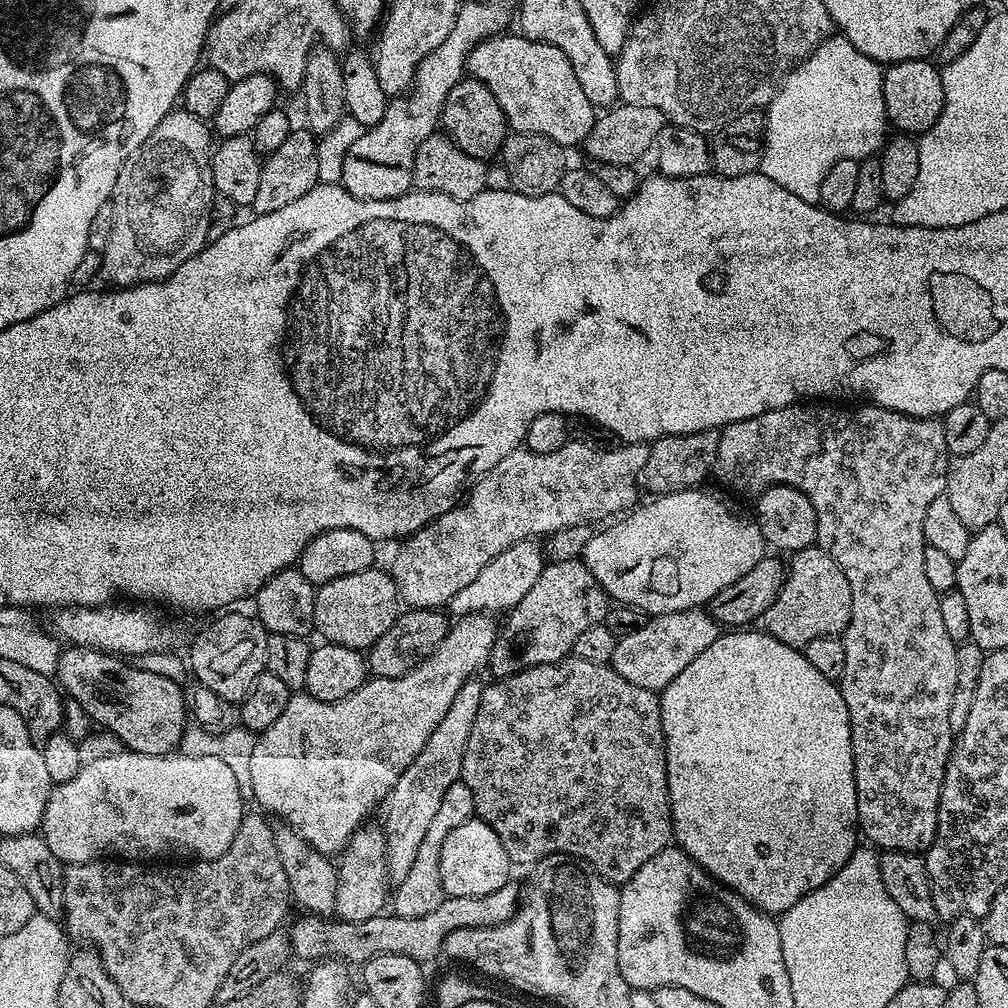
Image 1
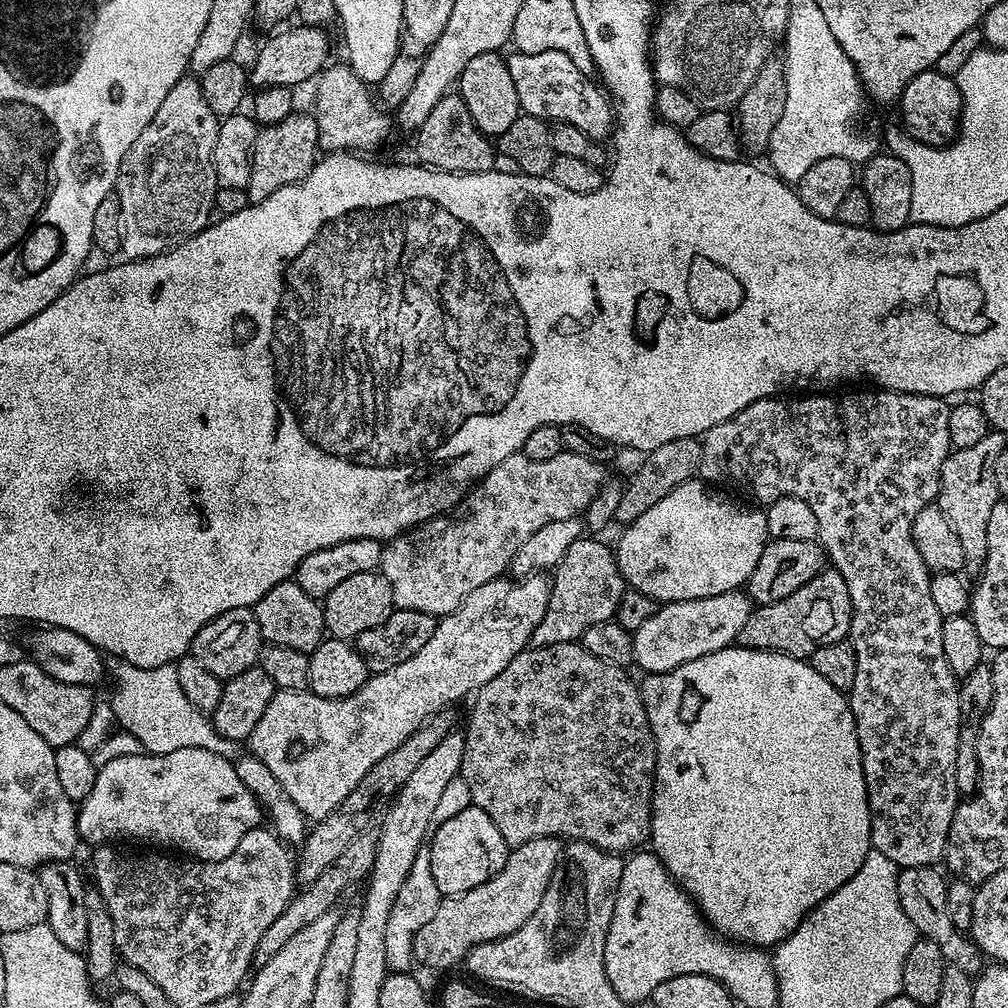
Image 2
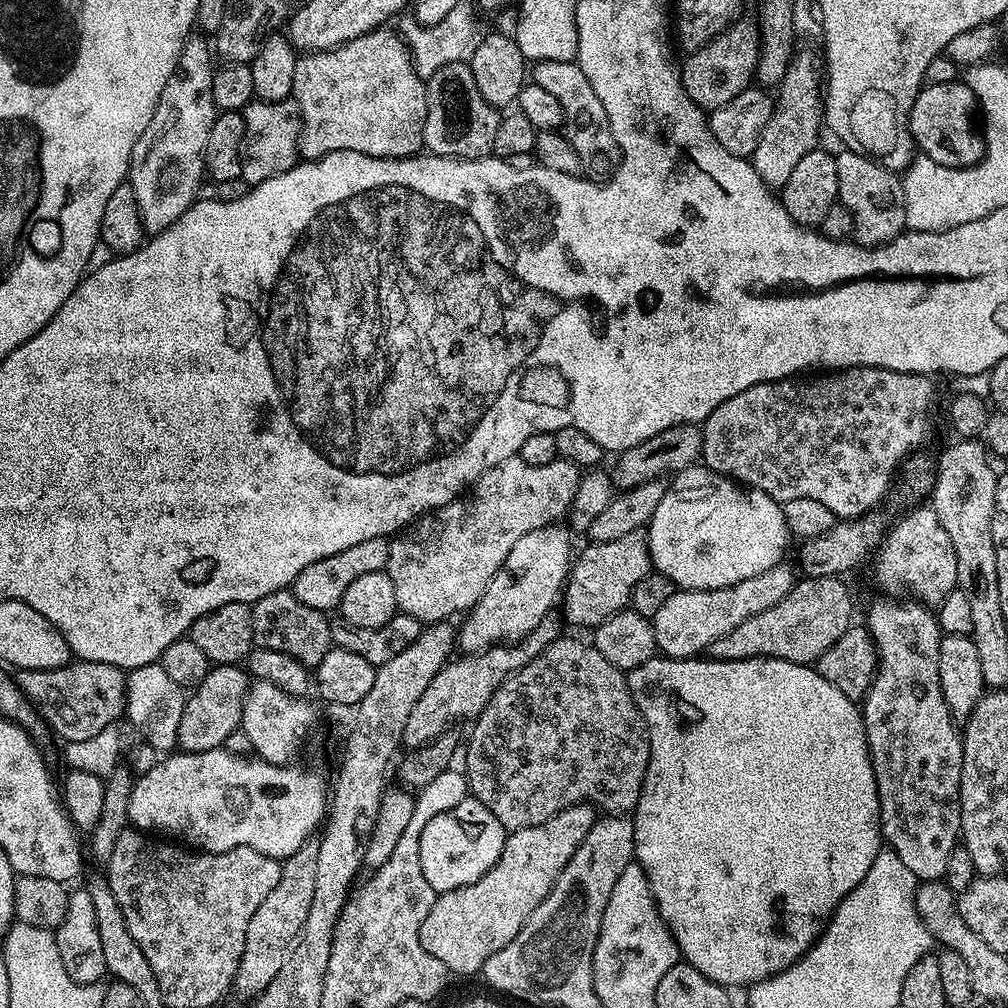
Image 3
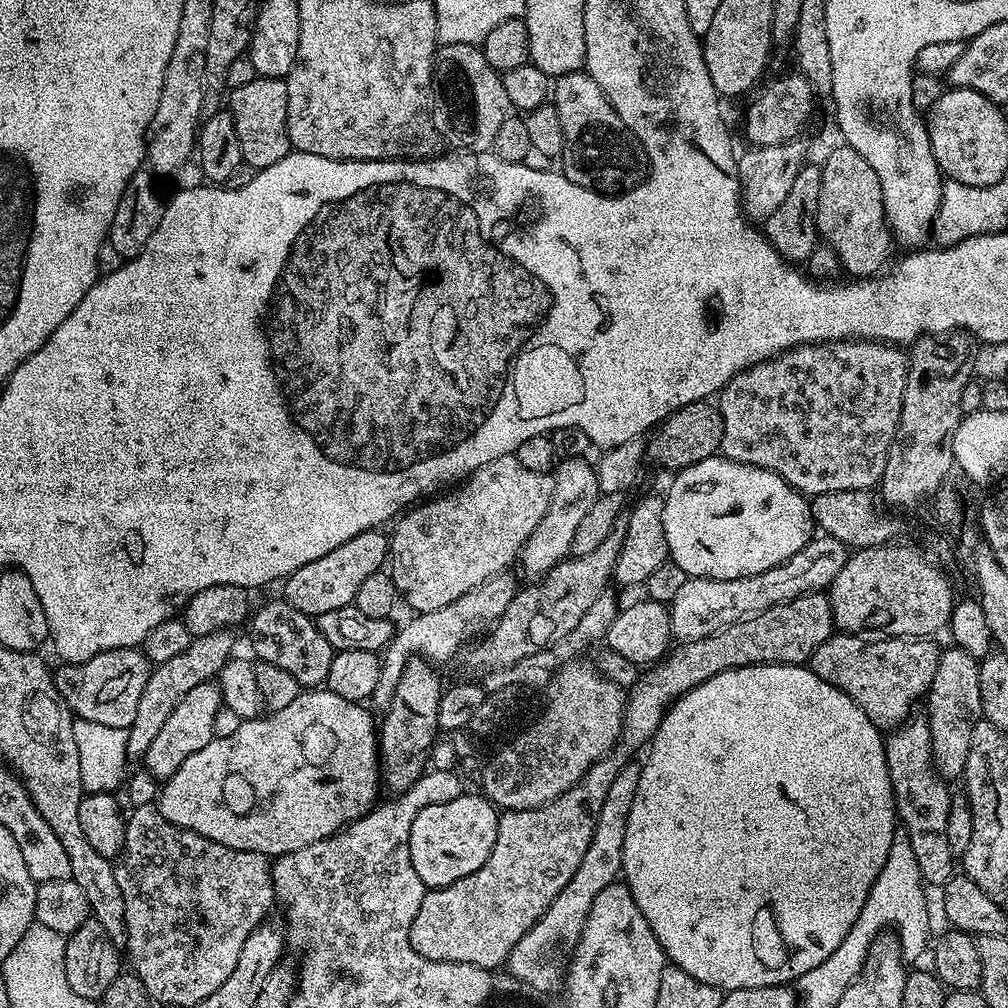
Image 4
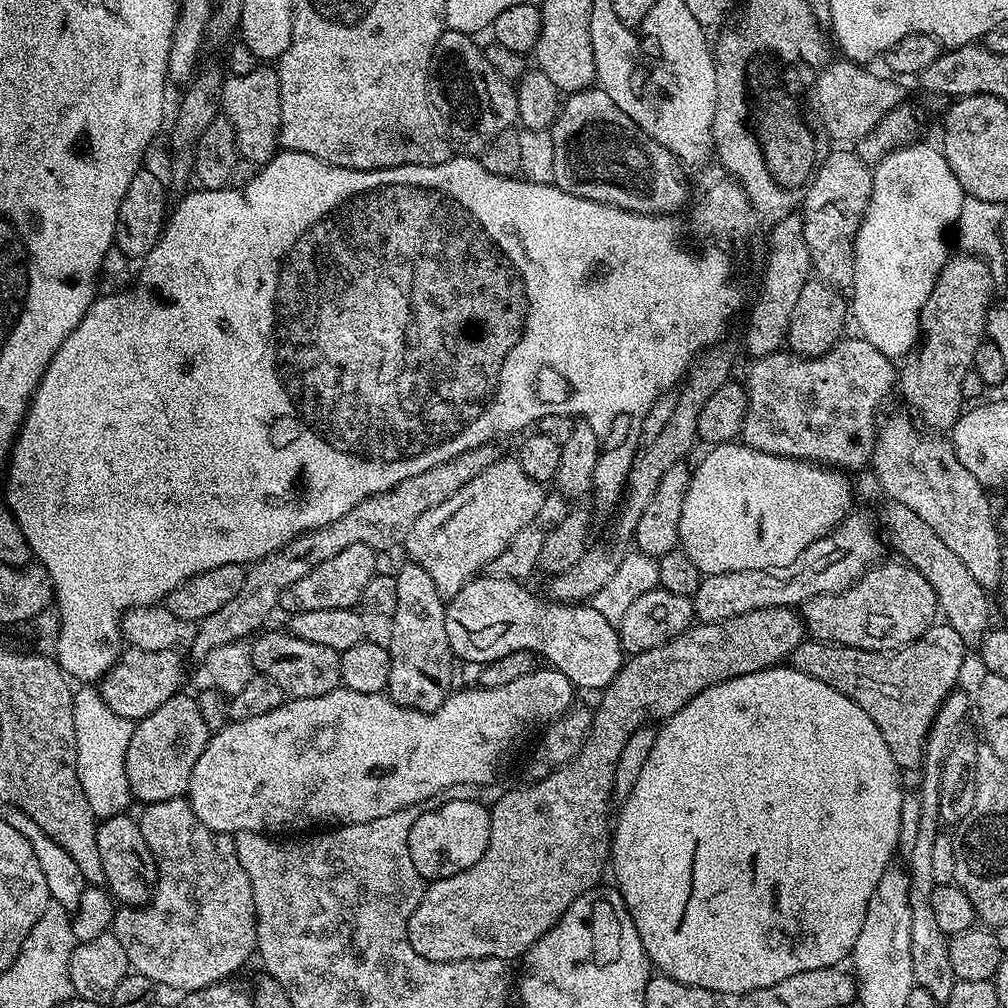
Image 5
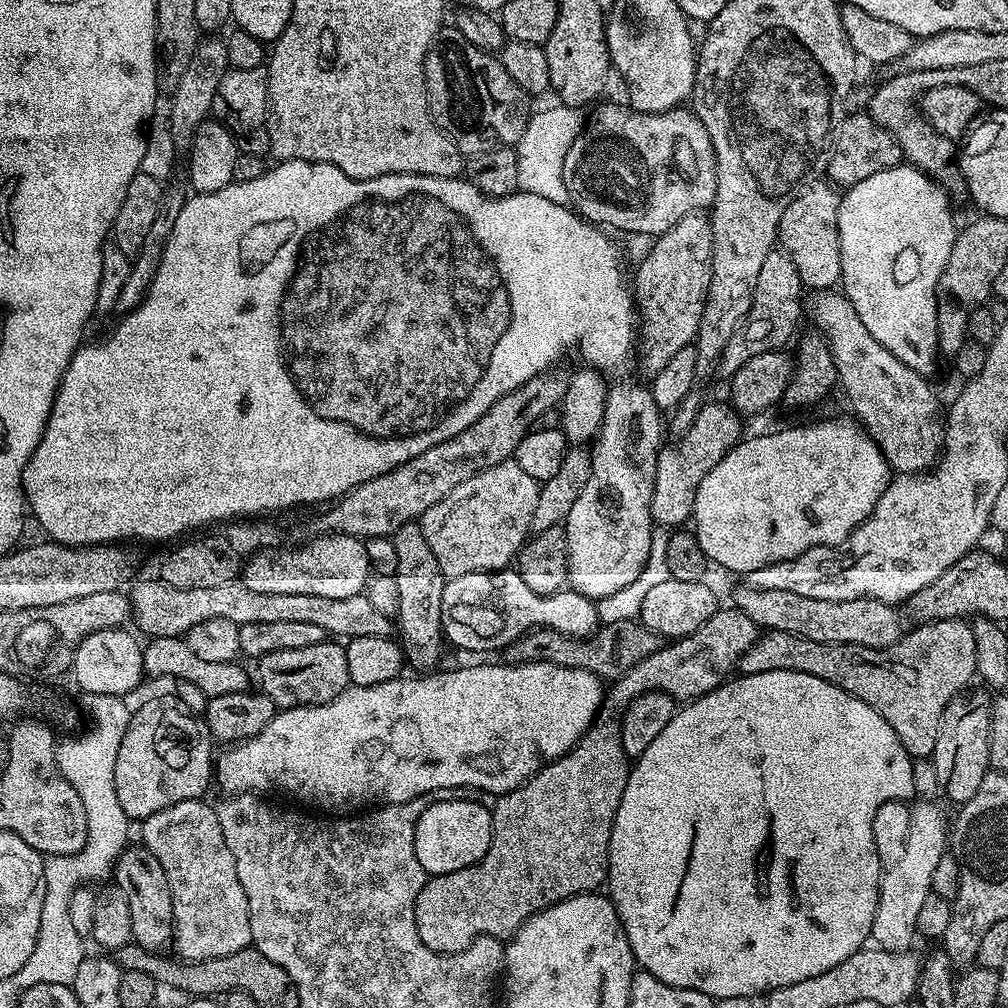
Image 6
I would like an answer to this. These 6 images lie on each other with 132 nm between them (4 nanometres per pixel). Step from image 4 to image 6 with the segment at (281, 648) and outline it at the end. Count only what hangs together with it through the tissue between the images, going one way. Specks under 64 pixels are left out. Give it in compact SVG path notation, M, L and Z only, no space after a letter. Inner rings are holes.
M325 642L298 650L274 650L274 654L261 656L259 691L265 692L280 710L330 702L350 686L344 649L343 643Z

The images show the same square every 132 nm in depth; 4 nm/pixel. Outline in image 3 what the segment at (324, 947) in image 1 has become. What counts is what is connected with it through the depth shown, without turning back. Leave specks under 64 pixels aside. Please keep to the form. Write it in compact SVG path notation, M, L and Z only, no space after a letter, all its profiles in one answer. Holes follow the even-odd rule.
M575 804L554 814L554 818L546 818L546 822L538 822L538 826L526 826L509 831L505 835L504 849L498 862L490 871L482 874L478 882L437 895L434 906L430 906L430 914L426 914L426 922L422 922L420 927L422 950L426 950L426 954L434 954L434 958L438 958L438 962L442 962L442 966L446 966L449 973L456 975L457 972L460 976L472 976L476 972L477 975L483 969L486 958L498 954L502 946L510 943L518 934L518 930L522 930L526 918L530 918L530 914L538 910L546 894L550 894L566 862L574 858L574 850L578 850L586 834L590 834L597 818L597 809L591 804Z

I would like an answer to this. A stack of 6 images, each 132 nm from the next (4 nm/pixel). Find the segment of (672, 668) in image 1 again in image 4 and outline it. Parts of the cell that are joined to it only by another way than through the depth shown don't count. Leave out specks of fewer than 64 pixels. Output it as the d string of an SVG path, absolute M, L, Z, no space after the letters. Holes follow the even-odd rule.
M820 534L809 540L806 547L798 550L798 554L770 570L762 570L762 574L725 580L693 576L682 582L668 609L672 639L681 644L694 642L698 638L706 638L710 634L721 632L731 624L741 624L744 620L754 618L782 602L793 600L807 592L824 592L831 589L838 570L842 570L849 555L849 545L838 542L832 536Z

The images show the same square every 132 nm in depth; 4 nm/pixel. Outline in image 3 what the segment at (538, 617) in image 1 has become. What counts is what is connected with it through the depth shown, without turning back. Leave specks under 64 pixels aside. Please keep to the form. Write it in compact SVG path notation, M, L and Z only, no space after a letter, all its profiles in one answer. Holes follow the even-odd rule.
M643 531L631 532L614 542L592 542L584 553L575 557L572 571L568 573L568 583L562 593L563 619L577 624L580 628L594 630L606 618L625 611L629 607L632 591L652 568L648 554L648 538Z

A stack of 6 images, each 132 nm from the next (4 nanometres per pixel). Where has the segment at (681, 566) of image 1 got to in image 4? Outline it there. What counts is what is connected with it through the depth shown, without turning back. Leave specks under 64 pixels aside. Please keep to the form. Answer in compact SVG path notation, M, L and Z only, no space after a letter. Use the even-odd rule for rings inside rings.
M714 455L706 458L697 464L691 464L679 469L669 486L668 492L663 493L664 509L662 510L662 527L666 530L666 546L671 563L682 566L682 570L689 578L701 576L702 578L714 578L715 580L725 580L726 578L738 578L739 576L749 576L750 574L762 574L762 570L770 570L782 562L786 562L798 550L802 550L808 545L809 540L814 536L814 525L812 522L812 509L809 501L801 493L797 492L778 474L774 474L769 468L755 468L742 462L727 460L725 456Z

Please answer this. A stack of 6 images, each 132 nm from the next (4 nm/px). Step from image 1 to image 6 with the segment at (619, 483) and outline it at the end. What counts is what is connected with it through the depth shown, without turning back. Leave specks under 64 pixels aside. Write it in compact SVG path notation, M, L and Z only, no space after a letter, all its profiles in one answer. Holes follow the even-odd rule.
M511 459L474 474L474 478L466 478L442 502L430 506L418 523L445 578L507 569L532 532L540 486L541 481L530 478Z

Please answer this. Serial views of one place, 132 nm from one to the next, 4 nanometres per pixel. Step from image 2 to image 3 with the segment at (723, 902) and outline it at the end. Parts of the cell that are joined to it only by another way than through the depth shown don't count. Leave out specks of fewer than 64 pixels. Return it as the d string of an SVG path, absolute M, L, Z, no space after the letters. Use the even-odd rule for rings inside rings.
M657 654L651 656L646 662L642 662L642 666L632 668L627 672L626 678L627 688L630 690L630 694L634 698L634 702L638 706L638 710L648 727L648 745L650 746L646 778L642 782L640 797L636 803L634 815L631 817L631 822L634 826L634 846L636 847L635 863L642 866L642 870L650 882L650 890L654 894L654 902L658 906L658 914L666 922L670 934L676 940L676 945L680 947L681 957L683 957L686 963L694 966L694 970L702 970L702 974L706 974L706 978L710 978L714 982L725 985L732 990L735 990L739 984L751 986L762 982L766 978L786 970L798 958L808 952L809 948L815 944L820 933L824 931L828 920L842 902L842 898L846 898L846 894L850 894L850 890L854 890L854 886L858 886L858 882L862 882L862 878L866 878L866 870L870 870L870 865L874 862L874 858L882 851L878 786L874 782L874 770L872 769L872 759L868 753L864 717L861 709L858 707L857 701L846 698L846 694L842 694L842 690L838 690L835 686L830 686L830 682L826 682L826 678L822 678L822 674L818 674L815 667L807 664L786 662L785 660L767 660L761 656L753 660L713 660L711 658L673 660L671 656Z

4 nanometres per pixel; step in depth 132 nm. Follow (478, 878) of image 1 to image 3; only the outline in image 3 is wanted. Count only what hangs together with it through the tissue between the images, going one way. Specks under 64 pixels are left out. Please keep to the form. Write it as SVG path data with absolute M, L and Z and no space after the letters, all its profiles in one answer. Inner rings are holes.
M475 798L458 802L454 810L430 818L420 839L422 874L426 874L426 882L430 882L437 894L478 882L478 878L498 862L504 849L505 835L502 822L498 822L498 818L494 818L494 814L490 814L490 810Z

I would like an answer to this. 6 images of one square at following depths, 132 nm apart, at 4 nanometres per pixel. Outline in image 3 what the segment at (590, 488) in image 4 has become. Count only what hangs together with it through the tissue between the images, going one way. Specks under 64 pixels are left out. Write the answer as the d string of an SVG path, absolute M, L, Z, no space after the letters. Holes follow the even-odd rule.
M557 522L530 530L530 534L522 534L522 538L514 542L514 550L506 554L506 562L502 562L498 574L490 578L490 586L486 586L480 601L463 617L464 625L459 625L458 644L461 649L464 647L465 653L479 654L486 648L520 640L530 634L542 618L550 615L572 571L572 539L573 533Z

